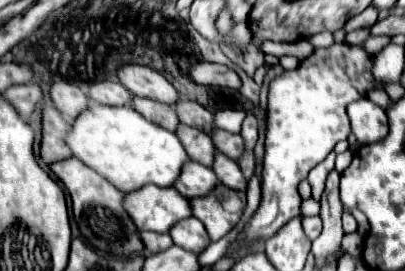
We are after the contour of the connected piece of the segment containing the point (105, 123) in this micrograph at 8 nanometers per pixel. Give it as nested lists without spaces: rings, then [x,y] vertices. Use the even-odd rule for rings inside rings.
[[[91,104],[89,110],[81,112],[81,116],[73,122],[67,144],[73,150],[75,158],[105,176],[115,188],[125,194],[139,190],[145,184],[155,184],[161,188],[173,186],[183,166],[191,160],[181,140],[173,132],[149,122],[129,106],[119,108]]]

